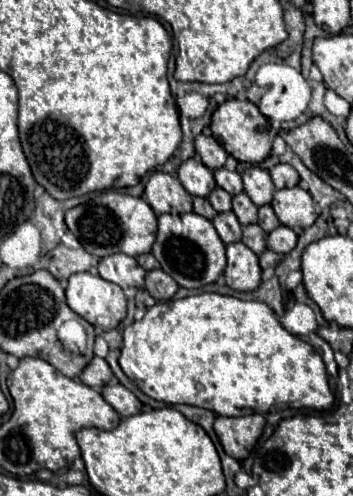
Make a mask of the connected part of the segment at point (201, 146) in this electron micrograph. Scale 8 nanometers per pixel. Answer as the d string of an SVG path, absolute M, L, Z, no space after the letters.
M198 134L196 136L196 152L200 156L200 160L210 168L210 170L216 170L216 168L222 168L228 154L226 150L220 146L220 142L214 138L214 136L206 136L206 134Z

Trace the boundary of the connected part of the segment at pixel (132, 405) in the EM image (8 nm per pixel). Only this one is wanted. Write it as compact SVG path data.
M122 384L104 386L102 396L122 418L134 416L134 414L138 414L142 410L142 402L128 388L124 388Z

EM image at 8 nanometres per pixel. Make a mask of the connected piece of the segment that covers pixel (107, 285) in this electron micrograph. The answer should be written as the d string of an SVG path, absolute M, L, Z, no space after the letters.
M78 272L68 278L66 302L78 316L104 330L116 328L126 316L122 288L90 272Z

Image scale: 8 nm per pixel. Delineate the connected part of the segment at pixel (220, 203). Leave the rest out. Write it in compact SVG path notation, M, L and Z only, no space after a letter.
M214 188L212 194L208 196L208 200L216 212L230 212L232 210L232 196L228 192L224 192L222 188Z

